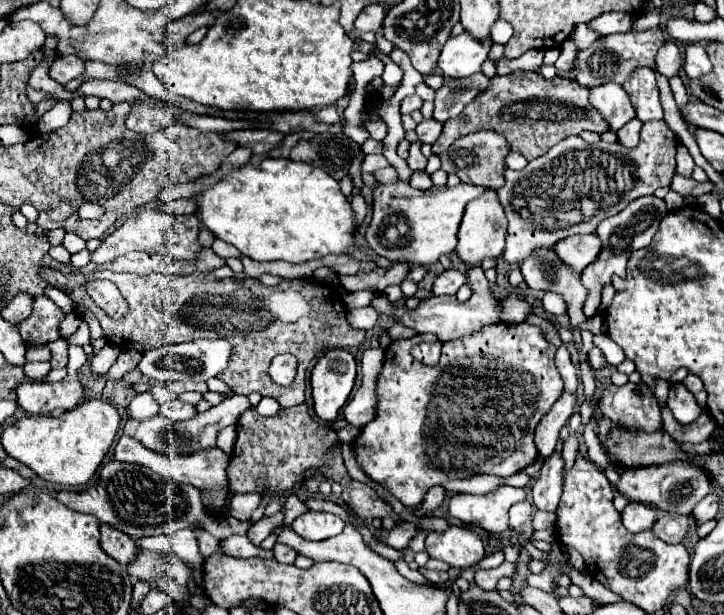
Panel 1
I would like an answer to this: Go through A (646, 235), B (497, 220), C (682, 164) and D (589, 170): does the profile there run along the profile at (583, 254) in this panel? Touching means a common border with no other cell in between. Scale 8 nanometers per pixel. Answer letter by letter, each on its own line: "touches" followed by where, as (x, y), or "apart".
A: touches (599, 254)
B: apart
C: apart
D: touches (573, 235)

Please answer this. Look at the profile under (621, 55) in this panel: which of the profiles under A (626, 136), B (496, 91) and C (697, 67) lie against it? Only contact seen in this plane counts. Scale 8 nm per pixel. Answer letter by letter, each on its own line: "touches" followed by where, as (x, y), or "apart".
A: apart
B: touches (579, 82)
C: apart

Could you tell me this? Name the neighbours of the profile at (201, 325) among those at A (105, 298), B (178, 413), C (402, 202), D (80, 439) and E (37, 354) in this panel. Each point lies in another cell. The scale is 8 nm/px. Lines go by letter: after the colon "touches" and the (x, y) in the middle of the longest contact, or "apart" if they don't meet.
A: touches (101, 307)
B: apart
C: apart
D: apart
E: apart

